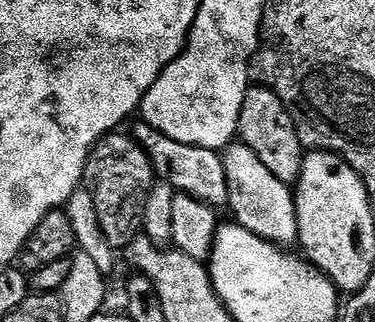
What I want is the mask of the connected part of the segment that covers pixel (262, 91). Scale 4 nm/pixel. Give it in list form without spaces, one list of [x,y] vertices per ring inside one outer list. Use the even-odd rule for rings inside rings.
[[[250,85],[245,93],[243,108],[239,112],[237,132],[240,141],[251,148],[251,152],[255,152],[255,156],[263,162],[263,168],[271,171],[281,182],[296,183],[306,151],[297,135],[297,125],[293,123],[283,100],[279,100],[275,92],[265,86]]]

